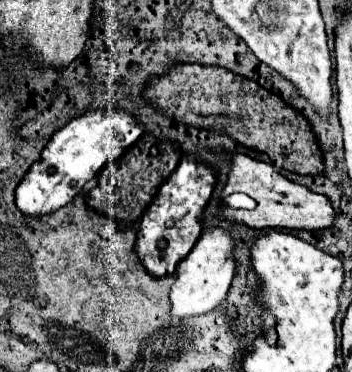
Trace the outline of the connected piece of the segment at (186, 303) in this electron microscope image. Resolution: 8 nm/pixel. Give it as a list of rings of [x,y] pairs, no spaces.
[[[209,227],[201,233],[189,255],[177,265],[177,281],[171,287],[171,313],[175,317],[201,315],[221,305],[229,293],[235,277],[235,237],[231,231],[221,227]]]

